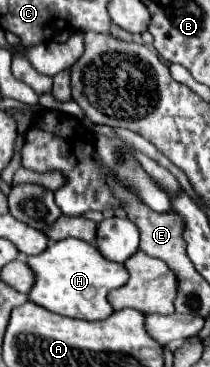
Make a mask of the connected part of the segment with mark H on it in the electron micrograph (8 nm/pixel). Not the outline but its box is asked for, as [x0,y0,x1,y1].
[26,240,128,320]

